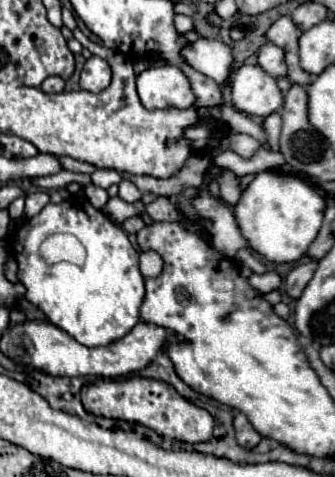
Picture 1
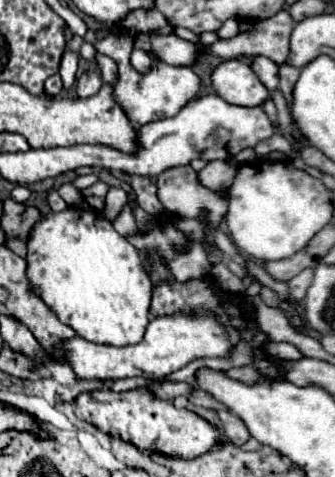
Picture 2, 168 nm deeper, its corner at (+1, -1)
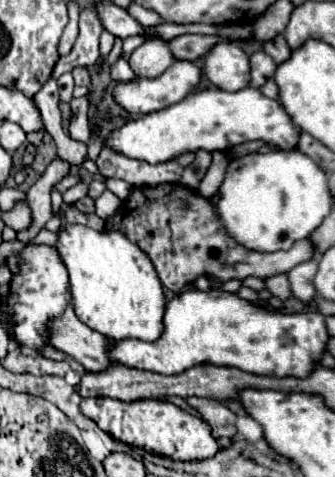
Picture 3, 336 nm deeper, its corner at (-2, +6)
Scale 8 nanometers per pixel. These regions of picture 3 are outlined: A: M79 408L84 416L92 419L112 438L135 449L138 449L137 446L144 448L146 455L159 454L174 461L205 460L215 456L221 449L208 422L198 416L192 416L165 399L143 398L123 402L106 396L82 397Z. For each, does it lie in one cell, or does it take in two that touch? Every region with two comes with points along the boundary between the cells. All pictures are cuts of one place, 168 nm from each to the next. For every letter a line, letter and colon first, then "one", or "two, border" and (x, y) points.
A: one

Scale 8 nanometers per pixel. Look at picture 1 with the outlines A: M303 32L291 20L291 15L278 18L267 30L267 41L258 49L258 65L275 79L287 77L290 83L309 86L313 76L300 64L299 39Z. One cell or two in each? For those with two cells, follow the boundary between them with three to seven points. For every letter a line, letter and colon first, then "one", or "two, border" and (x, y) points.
A: two, border (267, 41), (272, 41), (282, 50), (287, 76)

